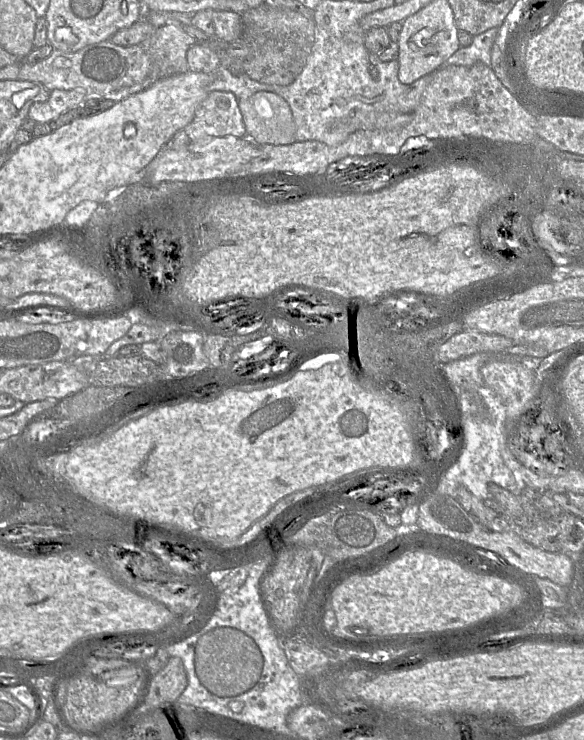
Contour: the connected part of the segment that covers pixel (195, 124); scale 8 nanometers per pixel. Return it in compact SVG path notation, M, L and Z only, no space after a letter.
M214 90L210 91L206 98L199 104L193 120L184 128L177 131L168 141L168 147L182 148L193 141L210 140L215 137L226 135L246 137L246 129L234 94L231 92Z

